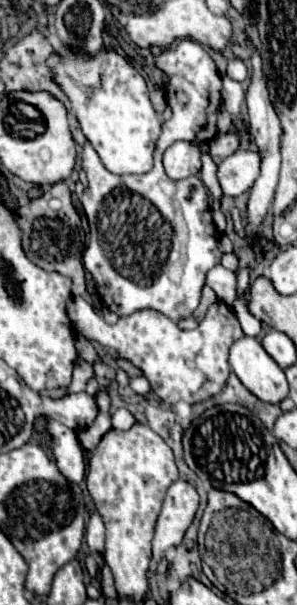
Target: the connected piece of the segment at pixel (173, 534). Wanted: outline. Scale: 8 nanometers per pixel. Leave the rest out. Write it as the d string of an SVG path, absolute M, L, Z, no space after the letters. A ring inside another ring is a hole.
M178 479L168 487L162 505L162 515L158 515L156 531L152 539L152 561L148 569L150 573L156 573L158 561L166 555L170 547L182 543L182 537L198 511L198 501L200 497L196 489L184 479Z

